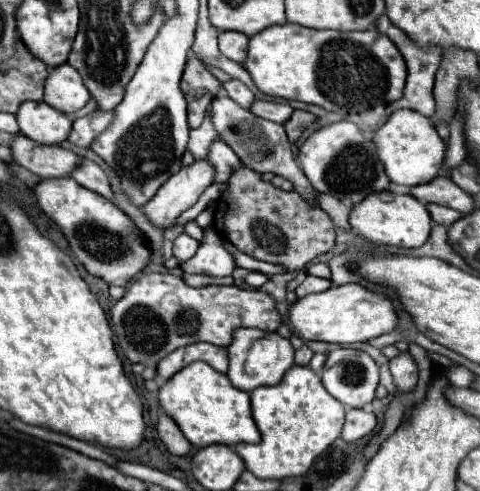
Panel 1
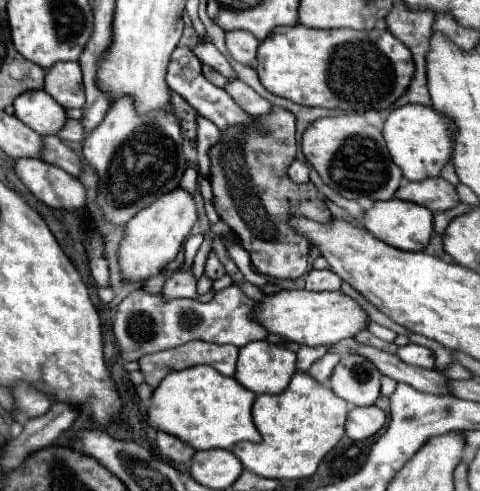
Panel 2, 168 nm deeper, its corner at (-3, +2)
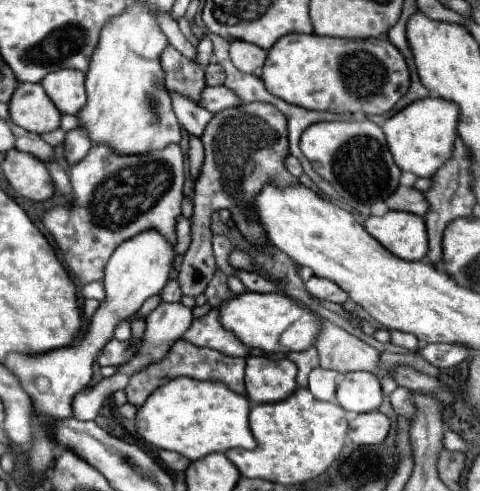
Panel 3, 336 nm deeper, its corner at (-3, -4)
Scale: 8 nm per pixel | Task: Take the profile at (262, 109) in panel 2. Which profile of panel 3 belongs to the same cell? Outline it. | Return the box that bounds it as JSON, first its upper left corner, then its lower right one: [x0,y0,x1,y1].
[198,85,240,113]

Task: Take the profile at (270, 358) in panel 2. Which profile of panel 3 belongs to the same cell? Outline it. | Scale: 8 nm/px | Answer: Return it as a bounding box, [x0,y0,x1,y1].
[246,357,298,403]

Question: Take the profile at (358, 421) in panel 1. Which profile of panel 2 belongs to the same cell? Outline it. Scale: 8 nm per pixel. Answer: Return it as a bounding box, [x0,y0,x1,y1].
[346,405,386,441]

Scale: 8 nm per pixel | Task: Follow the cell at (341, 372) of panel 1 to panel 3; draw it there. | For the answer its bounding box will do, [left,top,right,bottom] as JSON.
[336,371,382,413]

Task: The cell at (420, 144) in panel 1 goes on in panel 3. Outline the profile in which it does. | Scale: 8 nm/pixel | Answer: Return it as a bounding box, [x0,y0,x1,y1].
[382,97,458,177]

